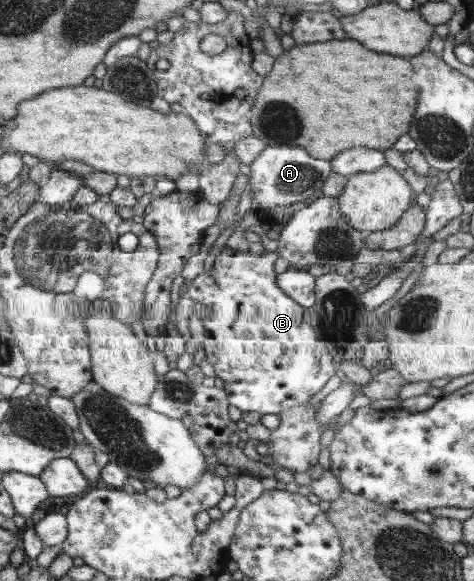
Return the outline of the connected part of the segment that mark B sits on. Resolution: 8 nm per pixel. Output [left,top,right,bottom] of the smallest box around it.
[184,247,334,416]

